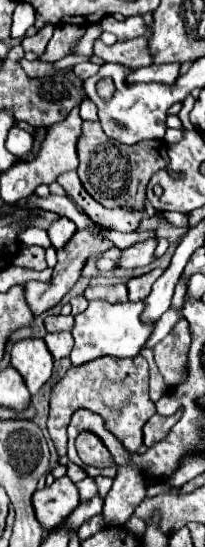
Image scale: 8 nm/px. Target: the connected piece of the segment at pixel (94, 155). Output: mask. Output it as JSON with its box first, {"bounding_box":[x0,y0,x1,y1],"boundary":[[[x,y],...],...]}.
{"bounding_box":[78,122,168,214],"boundary":[[[84,122],[82,124],[82,136],[78,140],[78,158],[80,158],[80,180],[86,188],[86,192],[100,202],[104,208],[116,208],[124,206],[130,210],[140,210],[146,214],[146,186],[150,178],[168,166],[168,144],[164,140],[142,140],[138,144],[126,146],[120,142],[114,142],[108,138],[100,122]]]}

